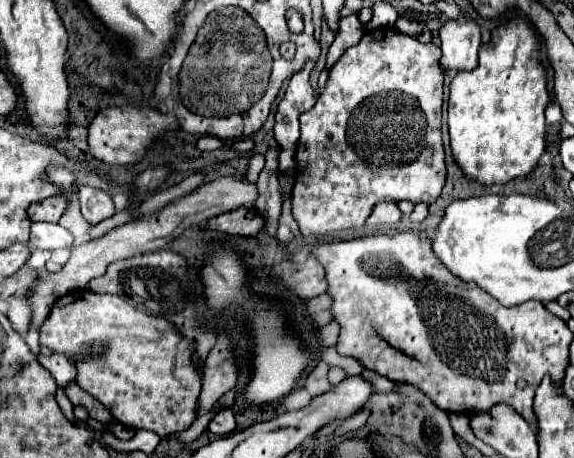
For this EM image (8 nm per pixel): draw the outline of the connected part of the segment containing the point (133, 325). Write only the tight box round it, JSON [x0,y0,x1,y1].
[39,290,201,438]

